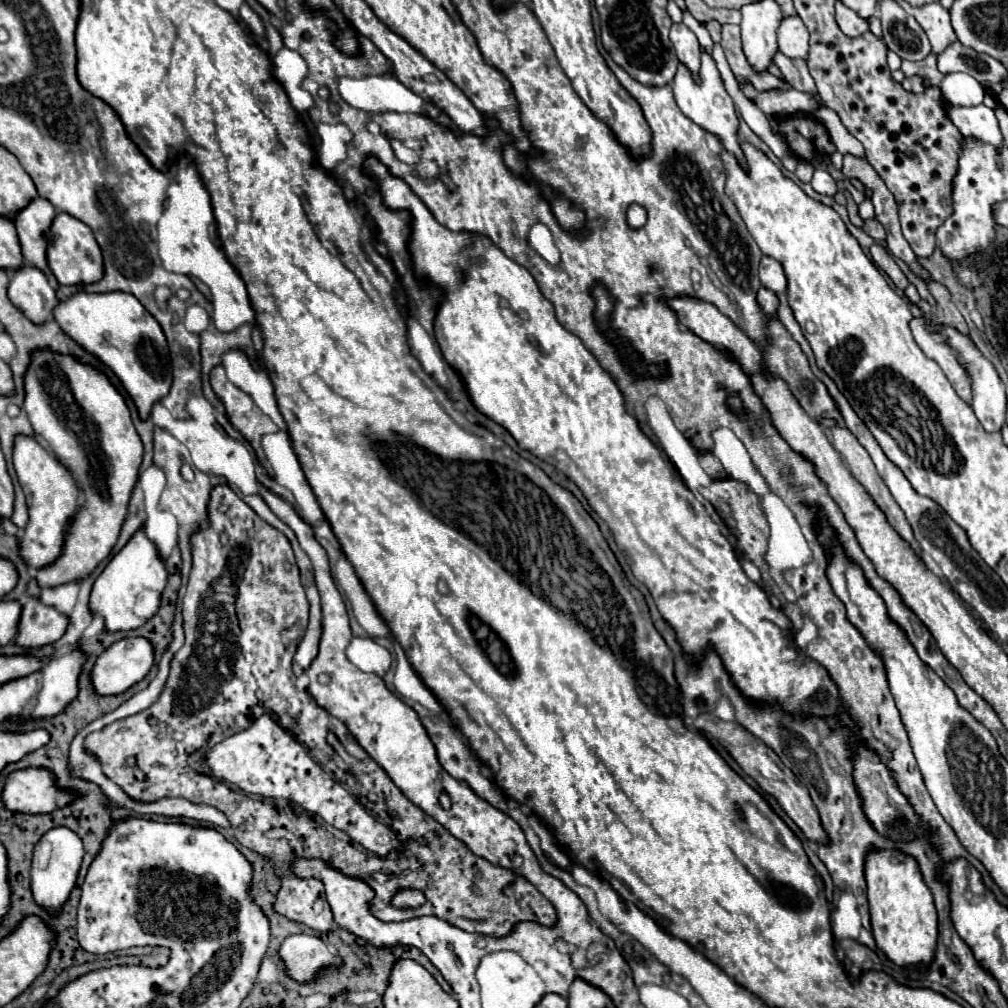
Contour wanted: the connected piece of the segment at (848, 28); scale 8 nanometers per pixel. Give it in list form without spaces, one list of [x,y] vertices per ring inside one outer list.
[[[840,1],[836,3],[836,23],[842,29],[842,33],[850,39],[860,37],[862,33],[868,31],[868,23],[860,17],[856,17],[856,13],[852,13],[852,9],[848,9],[846,5],[842,5]]]

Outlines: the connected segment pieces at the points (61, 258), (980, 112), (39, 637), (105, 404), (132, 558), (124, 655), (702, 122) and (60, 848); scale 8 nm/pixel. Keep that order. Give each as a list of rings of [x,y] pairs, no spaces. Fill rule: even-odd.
[[[58,213],[52,221],[46,259],[48,259],[50,271],[62,285],[92,283],[92,281],[100,279],[100,273],[104,273],[102,253],[100,253],[100,247],[94,239],[92,231],[88,229],[88,225],[84,225],[82,221],[78,221],[76,217],[72,217],[68,213]]]
[[[942,97],[942,105],[946,115],[950,117],[950,121],[960,129],[960,133],[966,135],[974,135],[984,143],[1002,147],[1002,133],[998,129],[998,121],[996,115],[990,107],[986,105],[976,105],[976,107],[958,107],[948,103]]]
[[[22,597],[22,615],[18,621],[16,645],[38,649],[58,641],[68,627],[68,619],[54,607],[42,605],[38,599]]]
[[[50,347],[32,351],[30,365],[24,373],[24,393],[26,393],[24,411],[28,413],[28,419],[36,435],[44,439],[48,447],[52,447],[52,453],[56,453],[56,457],[60,457],[60,461],[64,461],[68,469],[72,469],[84,493],[84,503],[80,507],[80,513],[76,513],[76,517],[72,519],[72,529],[68,529],[68,541],[64,543],[64,557],[60,557],[56,565],[48,565],[48,569],[38,569],[34,577],[40,587],[58,587],[64,583],[86,579],[88,575],[94,573],[98,563],[102,563],[110,555],[128,515],[130,493],[134,491],[138,479],[144,445],[140,435],[136,433],[130,409],[122,393],[112,385],[112,381],[100,369],[96,369],[90,363],[80,363],[80,359],[72,355],[52,351]]]
[[[138,531],[128,545],[112,557],[106,569],[94,581],[90,593],[90,611],[104,619],[104,631],[132,631],[142,627],[158,609],[160,595],[166,585],[164,561],[160,561],[156,547],[142,531]]]
[[[126,637],[114,645],[110,645],[94,663],[92,673],[90,673],[90,681],[94,685],[94,691],[102,697],[108,695],[120,695],[124,691],[128,691],[134,683],[138,683],[140,679],[144,679],[144,675],[150,671],[154,661],[154,653],[152,653],[152,645],[148,645],[148,641],[144,641],[142,637]]]
[[[702,51],[702,67],[700,67],[700,79],[702,83],[696,85],[692,81],[692,75],[688,73],[688,69],[684,69],[684,65],[678,65],[678,73],[674,77],[674,83],[672,83],[672,89],[674,89],[674,97],[676,97],[676,103],[678,107],[682,109],[682,113],[692,119],[698,127],[702,127],[704,131],[708,131],[710,135],[714,135],[722,149],[728,151],[736,161],[738,165],[748,171],[748,163],[746,163],[746,157],[740,149],[740,139],[738,139],[738,117],[736,117],[736,111],[734,111],[734,103],[730,99],[730,95],[726,93],[724,89],[724,83],[720,79],[720,73],[716,69],[716,63],[712,61],[712,57],[708,53]]]
[[[64,827],[50,829],[48,833],[44,833],[44,837],[34,847],[34,857],[32,857],[32,895],[34,895],[34,901],[46,913],[50,913],[50,915],[60,913],[60,909],[70,899],[70,893],[76,887],[82,857],[84,857],[84,849],[82,849],[80,837],[76,833],[72,833],[70,829],[64,829]]]

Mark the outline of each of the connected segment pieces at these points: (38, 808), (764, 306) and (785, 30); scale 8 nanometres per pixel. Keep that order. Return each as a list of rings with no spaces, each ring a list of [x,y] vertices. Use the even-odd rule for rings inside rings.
[[[22,769],[6,779],[2,799],[10,811],[50,813],[72,801],[72,793],[54,787],[54,777],[46,769]]]
[[[760,287],[758,289],[758,305],[760,305],[760,309],[762,309],[762,313],[766,317],[772,317],[776,313],[776,309],[778,309],[778,297],[770,289]]]
[[[786,17],[778,29],[778,47],[788,59],[808,59],[808,29],[800,17]]]

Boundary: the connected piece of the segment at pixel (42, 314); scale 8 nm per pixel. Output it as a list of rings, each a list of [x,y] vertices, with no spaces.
[[[22,263],[16,271],[10,273],[8,297],[14,305],[20,305],[24,313],[28,313],[30,321],[36,323],[48,321],[58,301],[44,271],[30,267],[28,263]]]

